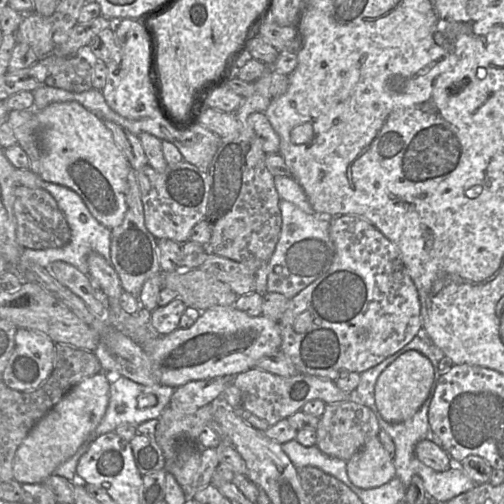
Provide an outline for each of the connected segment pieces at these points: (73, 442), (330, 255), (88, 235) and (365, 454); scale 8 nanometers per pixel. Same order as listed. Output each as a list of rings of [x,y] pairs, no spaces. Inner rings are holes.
[[[101,372],[74,386],[31,429],[13,459],[13,480],[21,484],[43,483],[55,469],[88,439],[103,419],[109,403],[110,383]]]
[[[280,199],[279,206],[282,226],[274,253],[266,264],[266,288],[290,300],[328,271],[335,257],[335,246],[330,237],[329,220],[308,214],[283,199]]]
[[[29,169],[14,170],[12,181],[29,188],[40,189],[49,192],[63,212],[71,231],[70,241],[63,247],[51,249],[24,249],[22,257],[30,260],[35,265],[46,268],[50,263],[63,261],[76,267],[83,274],[88,275],[88,257],[91,252],[97,252],[106,260],[110,258],[111,233],[112,230],[99,223],[89,212],[82,199],[73,190],[55,183],[44,181],[39,174]]]
[[[372,437],[347,460],[347,474],[351,483],[358,488],[372,489],[388,483],[396,477],[392,456],[378,437]]]

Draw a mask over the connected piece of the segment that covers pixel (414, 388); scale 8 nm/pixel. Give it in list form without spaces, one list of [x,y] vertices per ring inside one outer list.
[[[406,351],[378,377],[374,388],[377,409],[388,422],[406,421],[429,400],[434,384],[435,370],[430,359],[417,351]]]

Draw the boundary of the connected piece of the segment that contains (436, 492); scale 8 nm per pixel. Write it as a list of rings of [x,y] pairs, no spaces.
[[[417,458],[410,461],[410,468],[413,475],[422,478],[429,498],[435,503],[445,503],[477,485],[455,464],[446,471],[435,471]]]

